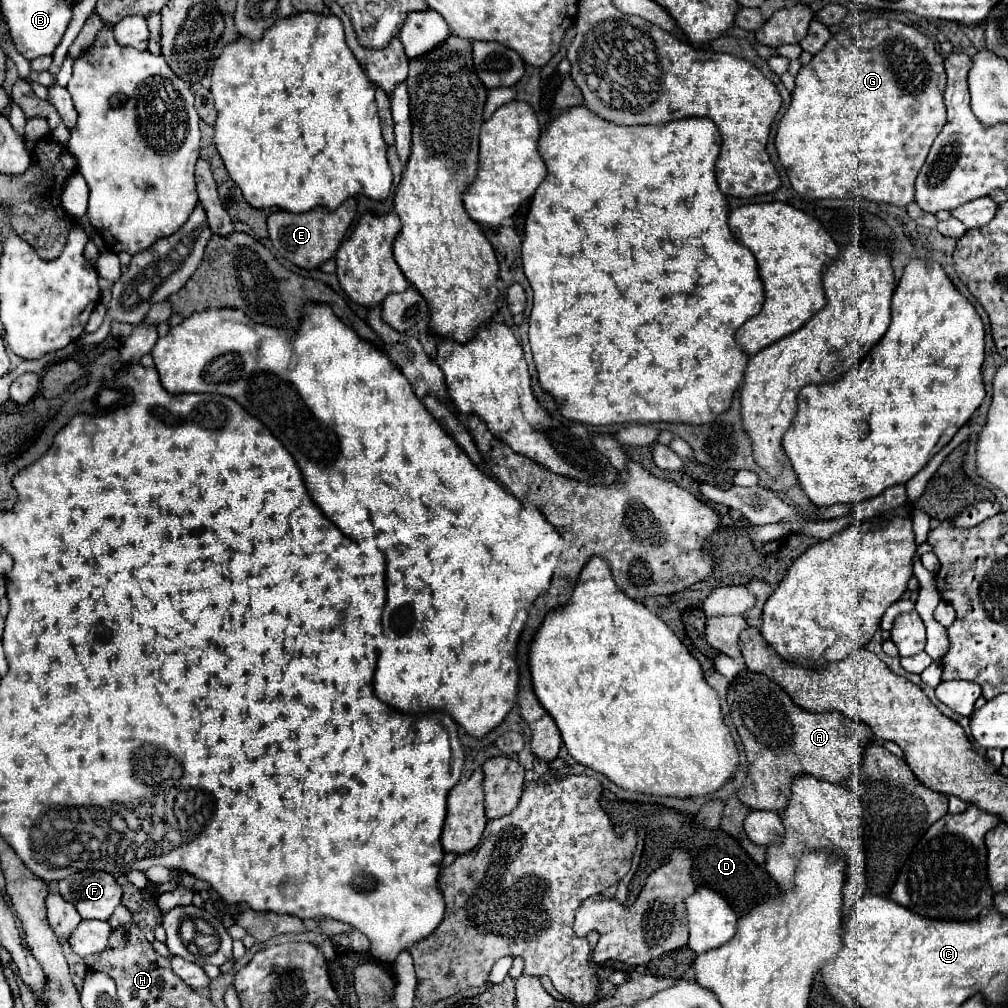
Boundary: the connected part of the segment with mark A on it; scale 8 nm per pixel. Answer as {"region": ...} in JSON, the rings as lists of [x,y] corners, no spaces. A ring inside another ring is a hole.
{"region":[[[746,671],[744,675],[736,677],[734,685],[728,691],[728,705],[748,757],[748,779],[746,785],[738,789],[738,797],[752,811],[782,813],[790,801],[792,781],[798,775],[812,775],[828,783],[848,781],[862,767],[866,743],[872,739],[872,731],[864,723],[848,719],[840,713],[808,713],[800,709],[774,681],[770,681],[766,675],[752,671]]]}

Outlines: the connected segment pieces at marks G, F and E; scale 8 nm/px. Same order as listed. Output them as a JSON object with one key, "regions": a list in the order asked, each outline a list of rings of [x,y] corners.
{"regions":[[[[870,19],[868,23],[862,23],[854,29],[842,31],[834,35],[826,45],[824,51],[816,53],[808,65],[802,65],[800,73],[796,75],[796,89],[792,93],[792,103],[782,117],[776,133],[776,151],[780,155],[782,165],[788,171],[792,189],[800,193],[802,197],[808,199],[846,199],[846,197],[856,197],[856,199],[868,199],[876,203],[892,203],[898,207],[906,207],[912,203],[914,195],[914,181],[924,165],[924,159],[938,137],[938,133],[944,127],[946,111],[942,103],[942,91],[944,91],[944,57],[934,49],[934,43],[930,37],[922,35],[918,29],[898,23],[898,21],[888,21],[888,19]]],[[[80,871],[58,883],[58,893],[74,903],[82,919],[108,921],[120,905],[122,889],[106,871]]],[[[348,199],[344,201],[336,211],[326,211],[326,209],[314,209],[308,213],[286,213],[286,211],[276,211],[268,217],[268,237],[274,245],[274,249],[288,259],[290,263],[302,267],[302,269],[316,269],[328,259],[334,257],[336,249],[340,247],[344,235],[348,233],[352,219],[356,215],[356,201]]]]}

